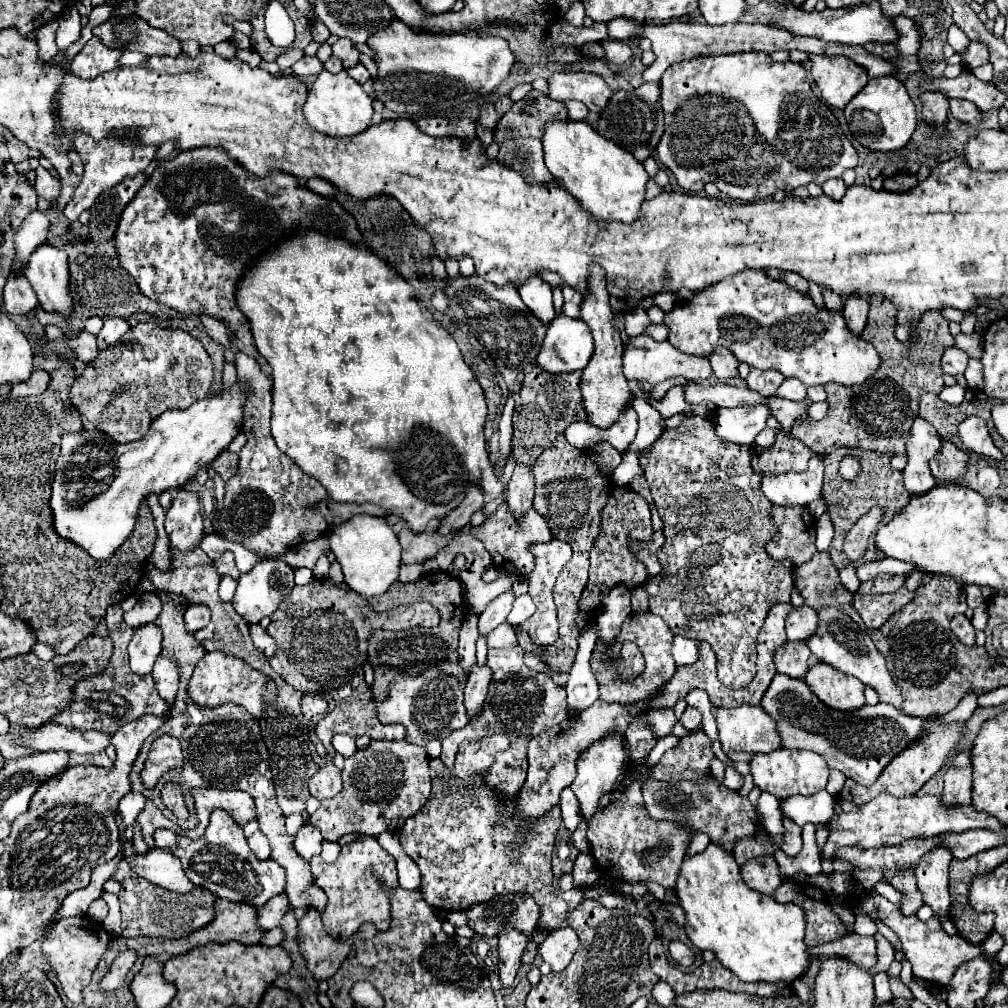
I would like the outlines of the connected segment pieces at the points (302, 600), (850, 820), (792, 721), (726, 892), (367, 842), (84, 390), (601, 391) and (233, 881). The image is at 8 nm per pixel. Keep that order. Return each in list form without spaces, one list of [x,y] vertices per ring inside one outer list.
[[[312,580],[306,586],[294,586],[294,590],[280,602],[278,610],[270,616],[266,632],[276,640],[278,650],[268,660],[272,670],[282,676],[296,690],[326,692],[334,698],[336,706],[320,722],[316,722],[316,736],[328,748],[326,760],[332,762],[332,736],[342,732],[352,738],[368,734],[376,740],[402,740],[406,730],[402,724],[384,726],[376,720],[376,708],[370,696],[370,688],[364,682],[362,666],[366,664],[364,652],[374,628],[392,630],[394,610],[376,612],[366,598],[352,592],[348,586],[336,586],[330,580]]]
[[[888,792],[878,794],[868,804],[854,804],[848,800],[838,800],[834,808],[834,816],[828,822],[830,834],[822,848],[822,860],[834,860],[834,852],[842,846],[858,846],[858,848],[878,848],[878,846],[898,846],[912,838],[934,838],[946,832],[966,832],[974,828],[1002,828],[1002,824],[986,812],[978,812],[976,808],[944,808],[940,798],[936,796],[904,796],[896,798]]]
[[[784,674],[774,676],[774,680],[770,682],[768,690],[764,692],[764,696],[760,700],[760,706],[776,722],[776,732],[780,732],[780,740],[782,740],[784,748],[806,748],[806,750],[818,752],[830,768],[840,770],[846,778],[852,778],[854,782],[858,782],[862,786],[870,786],[876,780],[876,776],[880,776],[880,772],[884,770],[888,760],[892,760],[892,756],[896,756],[896,752],[902,752],[910,744],[910,740],[916,740],[918,736],[922,736],[922,724],[924,724],[924,720],[906,716],[906,714],[898,712],[892,704],[886,704],[886,702],[880,702],[876,706],[866,704],[866,706],[850,710],[850,712],[828,708],[826,704],[822,704],[818,700],[818,696],[812,692],[812,688],[808,686],[806,680],[790,678]]]
[[[708,844],[708,848],[692,858],[682,862],[678,880],[676,880],[676,896],[680,906],[686,912],[686,934],[690,942],[700,950],[710,950],[716,958],[736,974],[744,982],[786,982],[794,984],[808,972],[810,956],[804,944],[804,912],[792,902],[780,904],[772,896],[760,894],[748,888],[740,878],[740,866],[736,864],[734,856],[724,852],[716,844]]]
[[[358,834],[358,840],[342,846],[342,852],[334,864],[326,864],[320,856],[312,856],[310,866],[316,884],[328,896],[326,908],[322,910],[322,922],[334,940],[350,940],[360,930],[360,926],[368,922],[374,924],[379,932],[390,928],[388,892],[398,885],[396,860],[378,844],[374,836]]]
[[[142,322],[130,328],[118,344],[102,350],[96,356],[96,360],[86,364],[84,372],[76,378],[70,390],[70,402],[82,414],[82,418],[88,420],[94,428],[108,434],[114,442],[126,444],[140,440],[150,428],[152,420],[156,420],[164,410],[188,408],[192,402],[202,400],[210,392],[210,384],[212,384],[212,362],[200,340],[196,340],[184,330],[160,328],[152,322],[148,324]]]
[[[596,264],[590,266],[590,278],[588,278],[588,292],[582,300],[580,306],[580,318],[588,324],[592,336],[594,336],[594,354],[588,362],[588,366],[582,370],[582,398],[584,398],[584,408],[588,412],[588,422],[596,424],[600,428],[608,428],[616,422],[616,416],[620,414],[620,408],[624,404],[630,406],[632,400],[632,390],[628,386],[628,380],[622,374],[622,338],[620,332],[614,328],[612,320],[612,308],[610,308],[610,296],[606,290],[606,280],[604,280],[604,270]]]
[[[222,808],[212,812],[206,834],[200,836],[198,840],[184,838],[172,830],[156,830],[154,842],[156,842],[156,848],[164,848],[180,858],[186,876],[196,886],[208,890],[210,894],[216,894],[218,898],[260,908],[272,896],[284,892],[284,884],[286,884],[284,870],[272,858],[258,860],[256,856],[252,856],[252,850],[246,844],[242,828]]]

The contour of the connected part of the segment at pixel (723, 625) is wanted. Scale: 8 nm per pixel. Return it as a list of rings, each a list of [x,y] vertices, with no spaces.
[[[690,416],[686,418],[678,428],[672,430],[664,430],[664,434],[650,446],[646,448],[646,454],[642,450],[636,450],[640,466],[644,468],[644,474],[648,478],[650,490],[652,490],[652,498],[658,506],[660,518],[664,522],[664,546],[658,550],[658,560],[662,564],[662,572],[656,576],[656,580],[648,580],[646,582],[646,590],[648,590],[648,600],[650,600],[650,612],[660,616],[674,634],[686,636],[686,638],[696,638],[696,640],[706,640],[712,650],[716,652],[718,658],[718,680],[722,684],[726,684],[728,688],[744,688],[752,682],[754,674],[756,674],[756,634],[764,624],[764,618],[768,614],[768,610],[778,604],[778,602],[790,602],[790,592],[794,588],[794,564],[790,560],[772,560],[766,552],[764,552],[764,544],[768,542],[768,536],[772,536],[772,532],[776,532],[776,526],[772,524],[770,518],[770,502],[768,498],[760,492],[760,476],[752,470],[750,466],[750,450],[738,444],[730,444],[730,442],[722,442],[716,436],[714,424],[702,416]]]

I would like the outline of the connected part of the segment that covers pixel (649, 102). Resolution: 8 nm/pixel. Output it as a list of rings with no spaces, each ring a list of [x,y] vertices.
[[[644,82],[632,92],[614,92],[606,104],[606,110],[600,114],[596,130],[604,138],[614,140],[614,144],[624,146],[624,150],[632,152],[636,160],[646,160],[652,156],[664,132],[664,116],[660,112],[660,86]]]

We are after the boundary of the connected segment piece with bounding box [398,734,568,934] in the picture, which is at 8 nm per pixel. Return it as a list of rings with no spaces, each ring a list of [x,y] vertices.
[[[496,734],[486,736],[482,740],[466,740],[460,744],[460,752],[456,756],[456,766],[448,768],[440,758],[430,758],[430,778],[432,778],[432,792],[428,802],[418,810],[414,816],[406,820],[406,824],[400,828],[400,844],[408,850],[408,856],[418,864],[422,872],[422,884],[420,892],[424,900],[438,908],[438,910],[468,910],[474,902],[484,902],[492,896],[510,894],[510,892],[526,892],[534,896],[536,904],[540,906],[540,920],[538,930],[550,934],[552,930],[560,928],[562,922],[568,916],[568,906],[560,898],[560,894],[552,886],[552,870],[550,870],[550,858],[552,848],[556,842],[556,832],[560,828],[560,806],[550,808],[546,814],[542,814],[538,820],[532,820],[532,826],[524,830],[522,818],[518,818],[518,806],[510,812],[508,820],[502,820],[502,808],[506,806],[506,800],[500,796],[500,792],[494,792],[494,788],[486,786],[482,780],[482,774],[492,766],[494,756],[508,748],[508,736]]]

